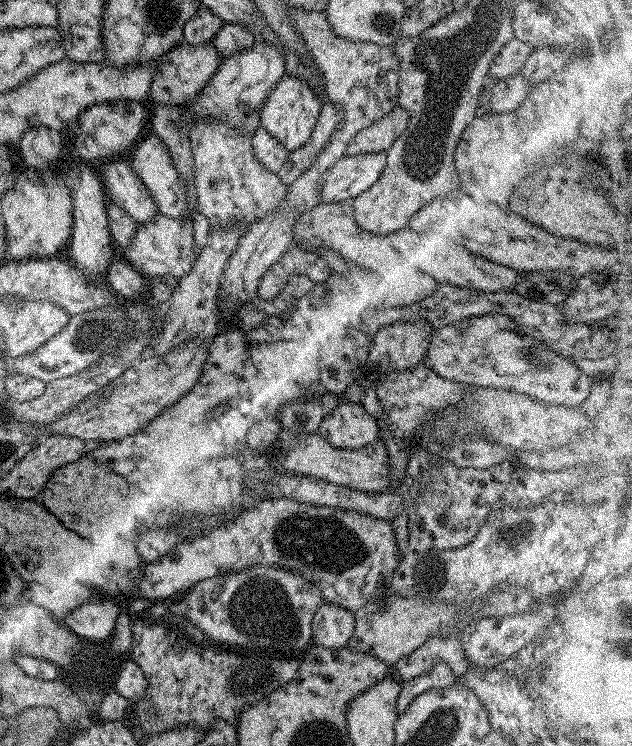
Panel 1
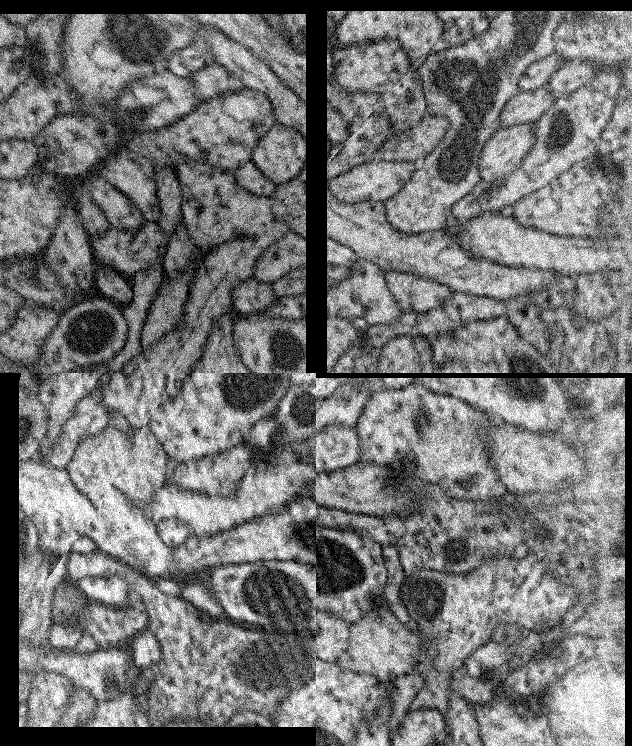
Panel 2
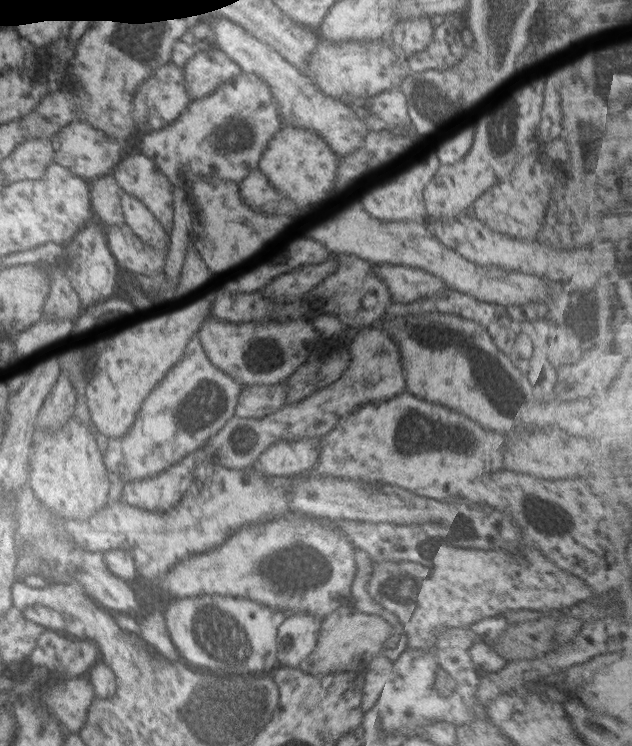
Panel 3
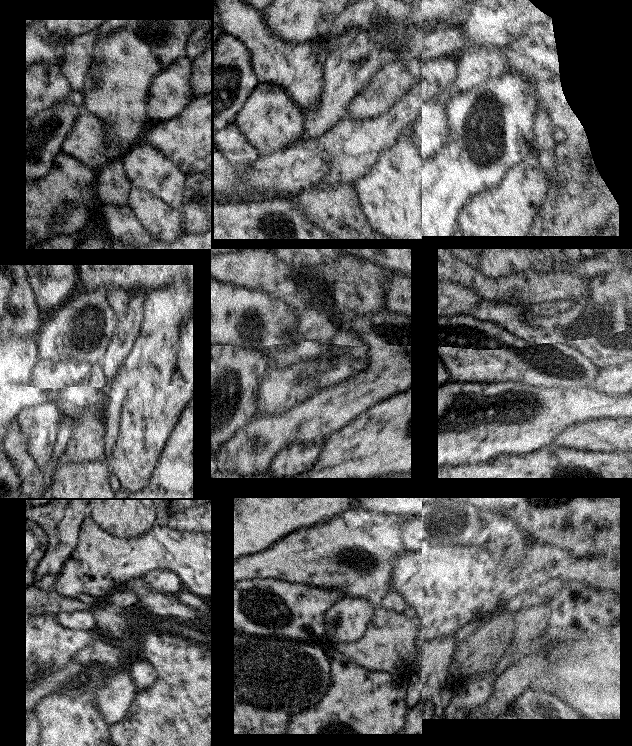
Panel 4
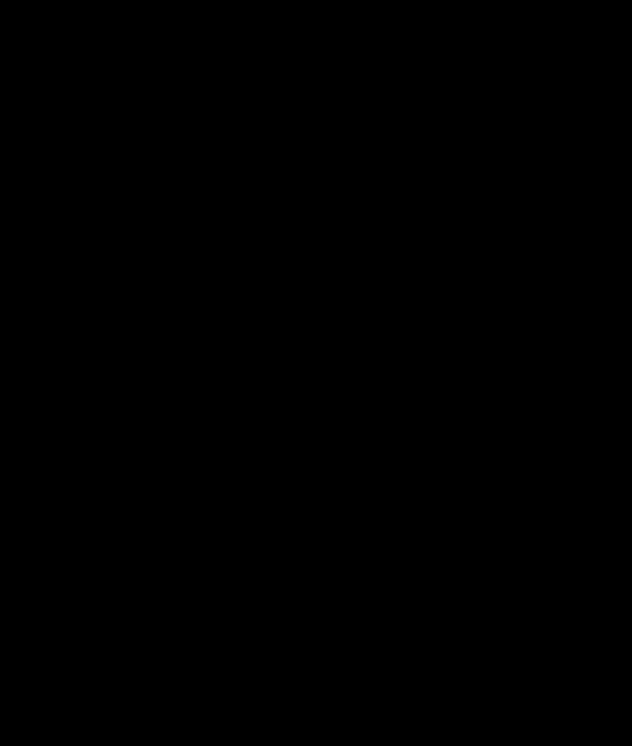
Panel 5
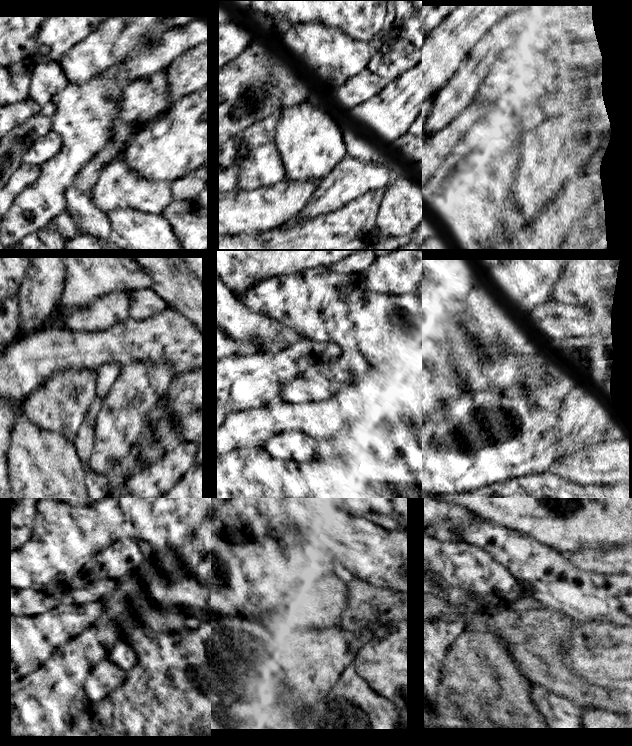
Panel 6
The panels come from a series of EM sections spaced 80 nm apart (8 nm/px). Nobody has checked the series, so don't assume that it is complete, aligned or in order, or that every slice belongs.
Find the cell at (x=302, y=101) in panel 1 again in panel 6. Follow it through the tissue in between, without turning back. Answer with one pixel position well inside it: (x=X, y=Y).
(x=310, y=142)

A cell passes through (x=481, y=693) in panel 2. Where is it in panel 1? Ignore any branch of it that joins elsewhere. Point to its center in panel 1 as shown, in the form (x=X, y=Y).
(x=410, y=667)

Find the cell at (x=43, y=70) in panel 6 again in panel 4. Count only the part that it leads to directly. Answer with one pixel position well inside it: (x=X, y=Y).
(x=74, y=61)

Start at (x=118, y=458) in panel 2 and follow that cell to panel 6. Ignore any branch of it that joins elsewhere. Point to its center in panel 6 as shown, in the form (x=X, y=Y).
(x=44, y=475)

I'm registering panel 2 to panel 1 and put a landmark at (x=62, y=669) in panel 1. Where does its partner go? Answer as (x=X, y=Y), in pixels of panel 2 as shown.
(x=84, y=635)

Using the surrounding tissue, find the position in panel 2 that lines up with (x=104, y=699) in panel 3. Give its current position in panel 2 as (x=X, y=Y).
(x=144, y=664)

